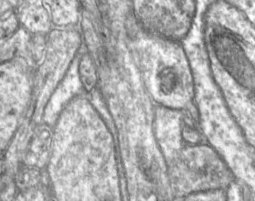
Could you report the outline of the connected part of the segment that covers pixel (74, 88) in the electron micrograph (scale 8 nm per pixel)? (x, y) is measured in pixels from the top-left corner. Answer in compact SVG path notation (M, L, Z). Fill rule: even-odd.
M83 44L79 52L73 58L64 78L58 84L45 106L42 122L51 128L55 126L61 111L72 98L88 93L79 75L80 60L82 54L85 52L86 49Z

